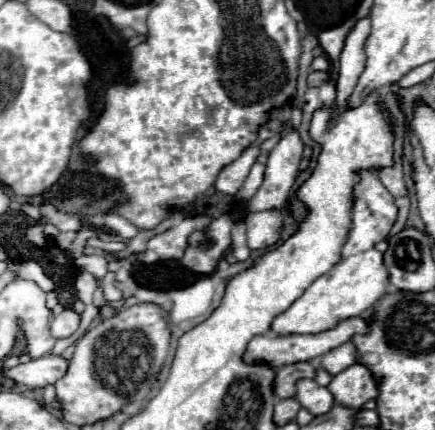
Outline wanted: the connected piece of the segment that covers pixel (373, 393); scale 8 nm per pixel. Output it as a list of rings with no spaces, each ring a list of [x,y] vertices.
[[[359,362],[333,376],[327,388],[333,394],[335,402],[351,408],[361,408],[367,400],[373,400],[379,394],[379,382],[371,370]]]

